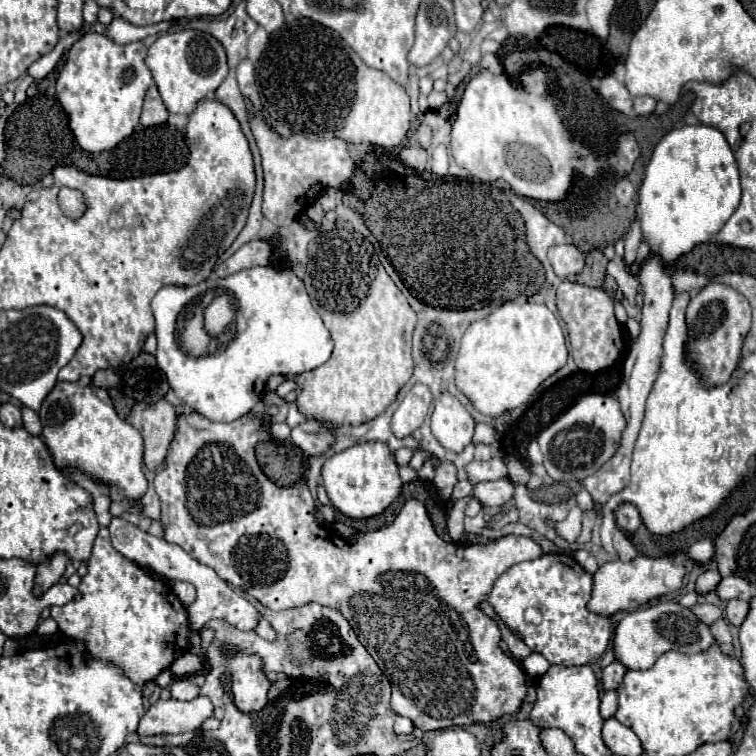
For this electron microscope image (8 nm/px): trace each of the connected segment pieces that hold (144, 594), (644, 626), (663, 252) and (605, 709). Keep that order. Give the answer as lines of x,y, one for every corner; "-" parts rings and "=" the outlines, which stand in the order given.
101,527
87,561
87,575
79,583
81,599
63,607
51,607
59,629
83,641
91,657
115,663
125,675
143,685
167,669
189,647
189,621
183,603
165,581
151,577
139,565
123,559
109,541
109,529
=
659,601
657,605
645,605
627,613
615,627
613,653
627,669
651,669
655,661
667,651
699,653
713,643
709,625
701,623
689,609
673,601
=
687,125
681,129
673,129
653,149
653,157
645,169
645,179
639,187
637,215
641,223
643,241
649,243
653,255
659,255
663,263
673,265
681,255
689,253
695,245
709,241
711,235
715,235
735,213
739,201
741,201
739,169
723,133
707,125
=
607,691
603,695
603,699
601,699
601,715
605,719
609,719
609,717
615,715
615,711
617,711
617,693
615,691

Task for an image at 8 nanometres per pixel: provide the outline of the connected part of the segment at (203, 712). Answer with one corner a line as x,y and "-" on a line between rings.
197,695
191,701
157,699
141,717
139,735
161,735
161,733
187,733
201,727
201,723
213,715
213,703
209,697

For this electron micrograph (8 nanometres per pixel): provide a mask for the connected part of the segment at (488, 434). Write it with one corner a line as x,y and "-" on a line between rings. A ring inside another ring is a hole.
479,423
479,425
475,427
473,443
477,445
477,443
493,443
493,441
497,441
497,431
495,431
495,427
485,425
485,423

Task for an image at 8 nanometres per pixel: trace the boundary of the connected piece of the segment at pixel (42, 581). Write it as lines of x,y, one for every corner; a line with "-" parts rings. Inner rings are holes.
57,553
53,559
39,563
37,565
37,573
35,573
35,583
33,583
33,595
41,597
49,587
53,587
55,583
59,583
59,579
65,573
69,559
63,553

